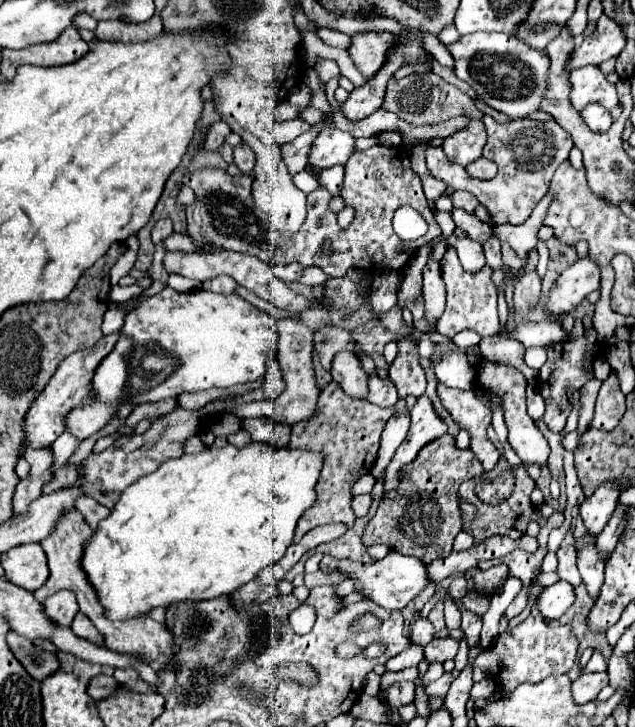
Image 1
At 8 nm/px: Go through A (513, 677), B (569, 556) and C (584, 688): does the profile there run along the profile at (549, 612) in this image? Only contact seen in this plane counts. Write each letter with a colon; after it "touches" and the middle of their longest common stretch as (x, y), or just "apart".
A: touches (543, 617)
B: touches (568, 582)
C: apart

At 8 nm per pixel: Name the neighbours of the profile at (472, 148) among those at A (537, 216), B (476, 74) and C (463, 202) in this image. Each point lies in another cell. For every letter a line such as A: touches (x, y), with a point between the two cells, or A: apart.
A: apart
B: apart
C: apart

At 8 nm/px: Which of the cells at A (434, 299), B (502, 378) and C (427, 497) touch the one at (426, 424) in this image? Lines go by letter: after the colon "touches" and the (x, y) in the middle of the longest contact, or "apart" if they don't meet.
A: apart
B: apart
C: touches (414, 460)

